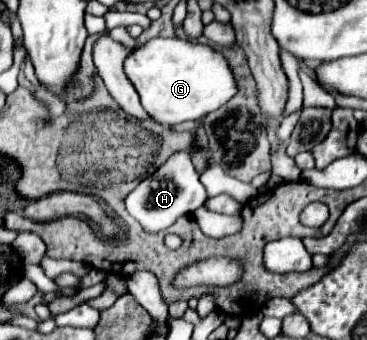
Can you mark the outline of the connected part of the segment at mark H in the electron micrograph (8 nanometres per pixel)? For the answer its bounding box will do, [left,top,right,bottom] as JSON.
[128,151,208,233]

